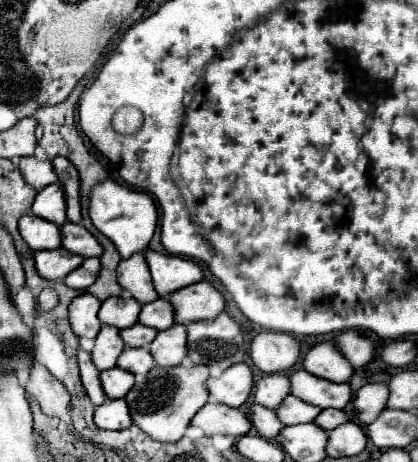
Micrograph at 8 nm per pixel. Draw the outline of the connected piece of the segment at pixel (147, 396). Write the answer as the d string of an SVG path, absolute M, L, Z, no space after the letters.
M156 366L148 376L138 378L132 390L124 396L130 406L130 416L136 426L160 442L176 442L188 430L196 412L208 402L206 380L210 378L208 366Z

